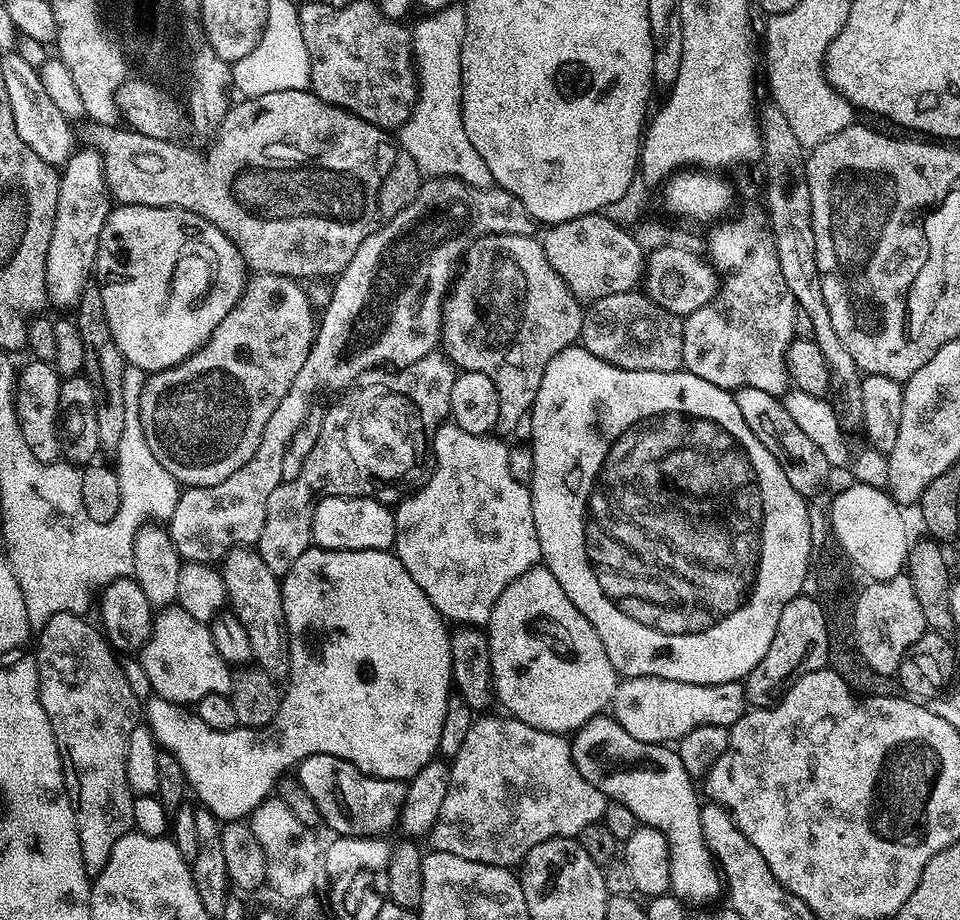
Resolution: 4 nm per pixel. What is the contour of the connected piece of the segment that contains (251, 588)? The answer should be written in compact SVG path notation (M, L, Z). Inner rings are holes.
M252 546L232 548L222 561L224 591L230 610L242 622L246 635L250 637L250 650L255 663L266 674L274 678L288 675L290 654L288 653L288 627L284 624L284 607L280 593L281 581L277 573L262 562L259 551Z

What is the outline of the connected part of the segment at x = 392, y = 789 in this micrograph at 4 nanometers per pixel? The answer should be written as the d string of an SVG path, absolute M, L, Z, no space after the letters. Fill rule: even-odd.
M314 754L300 761L298 778L302 782L302 786L306 786L310 798L314 798L314 806L318 806L321 821L325 825L329 824L336 836L379 837L384 834L380 832L386 831L387 828L397 827L400 813L404 811L404 799L408 793L408 784L405 781L368 776L350 762L346 762L342 758L334 758L330 754Z

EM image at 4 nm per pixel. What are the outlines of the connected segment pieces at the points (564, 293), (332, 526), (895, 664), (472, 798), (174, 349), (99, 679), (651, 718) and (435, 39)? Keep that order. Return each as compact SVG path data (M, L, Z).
M498 232L490 236L479 236L468 247L468 251L464 253L462 267L459 269L450 291L445 295L444 307L440 310L440 338L444 355L452 361L457 369L465 372L486 374L486 378L490 378L490 382L494 382L494 386L498 390L500 395L500 413L495 426L497 433L512 432L523 420L525 423L529 419L534 402L538 398L538 386L542 386L542 374L546 374L546 366L562 350L573 347L580 340L580 331L584 321L585 309L582 307L581 301L576 300L572 291L566 286L566 282L562 282L562 278L558 278L554 266L550 266L550 262L546 262L544 245L537 237L536 240L534 237L535 235L532 234L513 234L510 232Z
M323 496L312 512L312 544L330 550L389 551L396 543L396 513L369 496Z
M906 574L892 577L889 580L874 580L863 585L862 596L857 598L857 616L855 628L859 629L860 647L863 649L865 662L878 674L895 677L900 670L902 658L922 638L928 627L926 619L923 618L921 603L918 602L914 586Z
M492 714L481 715L484 716L481 720L480 717L473 719L470 730L467 731L466 738L462 741L462 750L458 750L458 754L451 757L448 793L446 798L442 798L442 810L438 810L438 818L432 824L432 829L426 836L426 839L432 843L429 844L431 851L458 854L458 858L466 858L470 862L482 862L490 866L511 869L513 866L519 865L523 861L524 856L530 854L530 850L534 850L534 846L538 846L538 842L553 840L555 836L576 838L579 837L581 830L586 826L603 821L604 811L609 801L605 799L605 796L599 789L592 786L590 782L586 782L585 778L582 778L582 775L579 774L572 757L572 745L567 735L559 732L538 730L534 726L526 726L526 722L509 718L507 715L504 715L505 717L488 715Z
M121 204L113 207L106 218L106 226L102 226L102 234L98 238L94 280L102 294L102 306L106 306L106 322L110 322L110 334L114 334L114 342L118 342L118 350L122 350L128 364L138 366L144 373L151 374L161 372L178 362L182 362L208 341L210 334L214 334L218 322L222 322L222 318L226 318L226 314L230 314L230 310L234 310L238 298L243 294L246 283L244 272L246 273L244 259L232 244L232 239L226 234L222 234L222 230L218 230L218 226L214 226L206 218L180 208L155 208L154 206Z
M69 612L54 614L54 618L50 618L50 622L46 622L46 626L38 633L38 643L34 648L42 710L46 710L46 718L50 718L54 738L58 742L64 781L76 810L82 862L92 878L104 869L106 862L110 862L110 850L114 850L114 842L133 831L134 793L126 778L126 742L130 742L130 730L134 730L142 716L141 701L136 701L136 692L123 666L116 661L117 653L104 639L103 631L93 624L88 618Z
M630 676L621 679L616 685L616 693L610 705L610 712L619 722L622 729L639 742L671 745L679 742L690 730L698 726L722 726L731 729L738 718L746 711L746 697L743 683L731 680L725 684L691 684L690 682L674 682L663 680L657 676Z
M453 2L448 8L443 8L441 12L434 12L427 15L424 21L417 28L411 29L412 34L412 54L414 57L414 67L416 69L416 79L418 81L418 95L416 105L412 107L410 118L398 130L398 143L400 147L406 150L406 154L410 154L410 158L414 158L414 162L420 167L421 173L425 177L435 178L437 176L455 176L456 179L466 182L475 188L483 188L485 190L493 187L494 181L490 174L490 166L486 166L486 162L482 162L482 154L478 154L478 150L474 150L474 142L470 142L470 134L466 134L466 126L462 122L462 38L466 38L466 14L463 7L459 3Z

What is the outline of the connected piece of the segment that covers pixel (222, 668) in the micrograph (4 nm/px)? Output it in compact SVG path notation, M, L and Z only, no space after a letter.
M164 606L152 617L152 633L138 653L151 691L175 704L194 706L210 694L229 695L233 669L214 647L212 630L178 606Z

